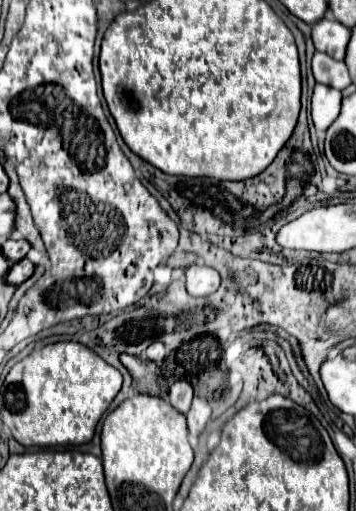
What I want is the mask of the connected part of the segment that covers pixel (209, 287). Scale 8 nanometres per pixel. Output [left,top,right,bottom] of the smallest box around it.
[186,265,220,297]

